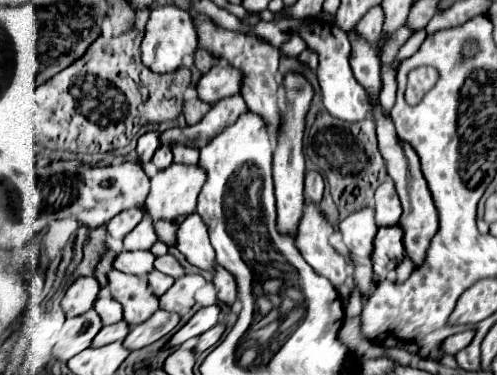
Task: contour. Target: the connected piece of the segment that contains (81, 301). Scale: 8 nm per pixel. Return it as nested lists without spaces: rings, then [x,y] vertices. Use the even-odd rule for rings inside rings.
[[[78,277],[62,297],[60,305],[62,305],[64,315],[76,317],[76,315],[86,313],[94,305],[98,291],[100,291],[100,285],[94,277]]]

